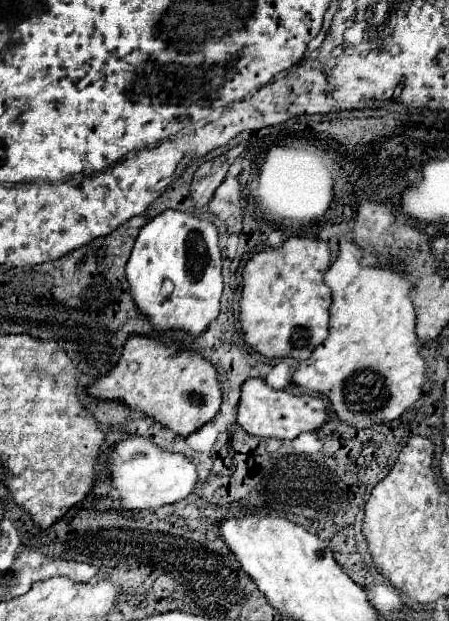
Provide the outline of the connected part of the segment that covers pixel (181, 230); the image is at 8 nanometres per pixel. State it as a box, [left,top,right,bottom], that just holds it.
[127,209,223,335]

